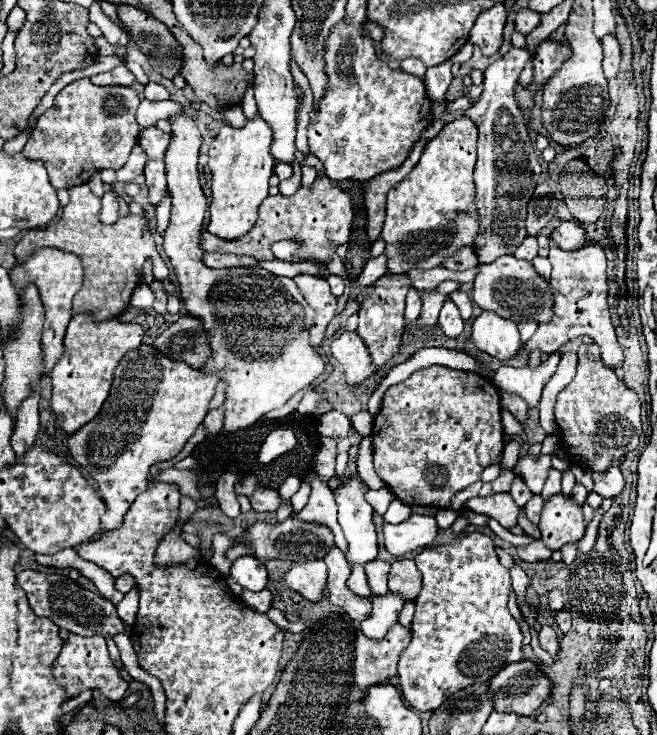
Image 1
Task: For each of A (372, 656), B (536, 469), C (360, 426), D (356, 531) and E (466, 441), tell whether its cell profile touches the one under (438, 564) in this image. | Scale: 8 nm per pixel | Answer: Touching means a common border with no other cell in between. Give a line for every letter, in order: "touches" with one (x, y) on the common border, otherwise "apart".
A: touches (402, 651)
B: apart
C: apart
D: apart
E: apart

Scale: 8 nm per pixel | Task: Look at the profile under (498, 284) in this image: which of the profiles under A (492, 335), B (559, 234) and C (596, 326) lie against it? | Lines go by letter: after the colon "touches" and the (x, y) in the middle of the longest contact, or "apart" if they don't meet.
A: touches (500, 315)
B: apart
C: touches (551, 306)

